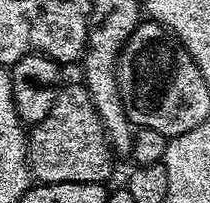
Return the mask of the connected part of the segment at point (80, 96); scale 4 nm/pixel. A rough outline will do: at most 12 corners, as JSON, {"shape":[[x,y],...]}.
{"shape":[[65,84],[28,133],[37,182],[104,183],[112,173],[94,99]]}

